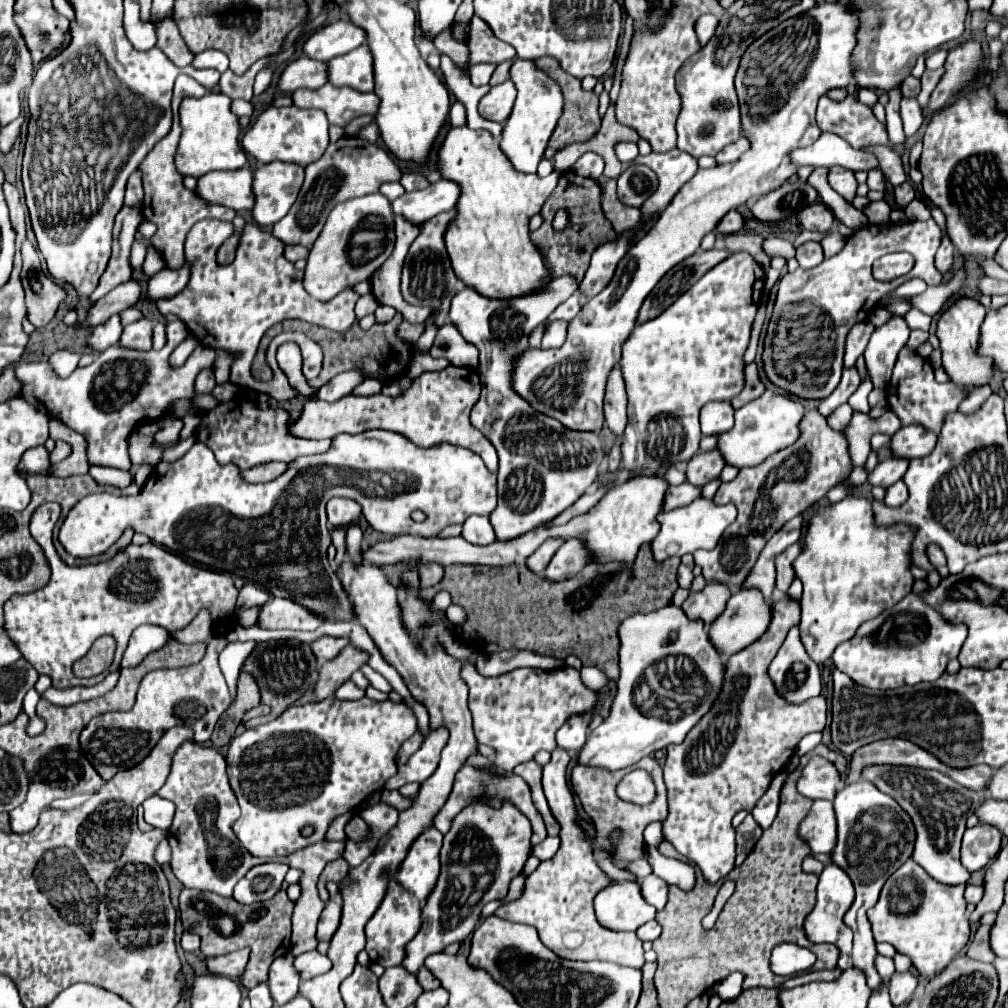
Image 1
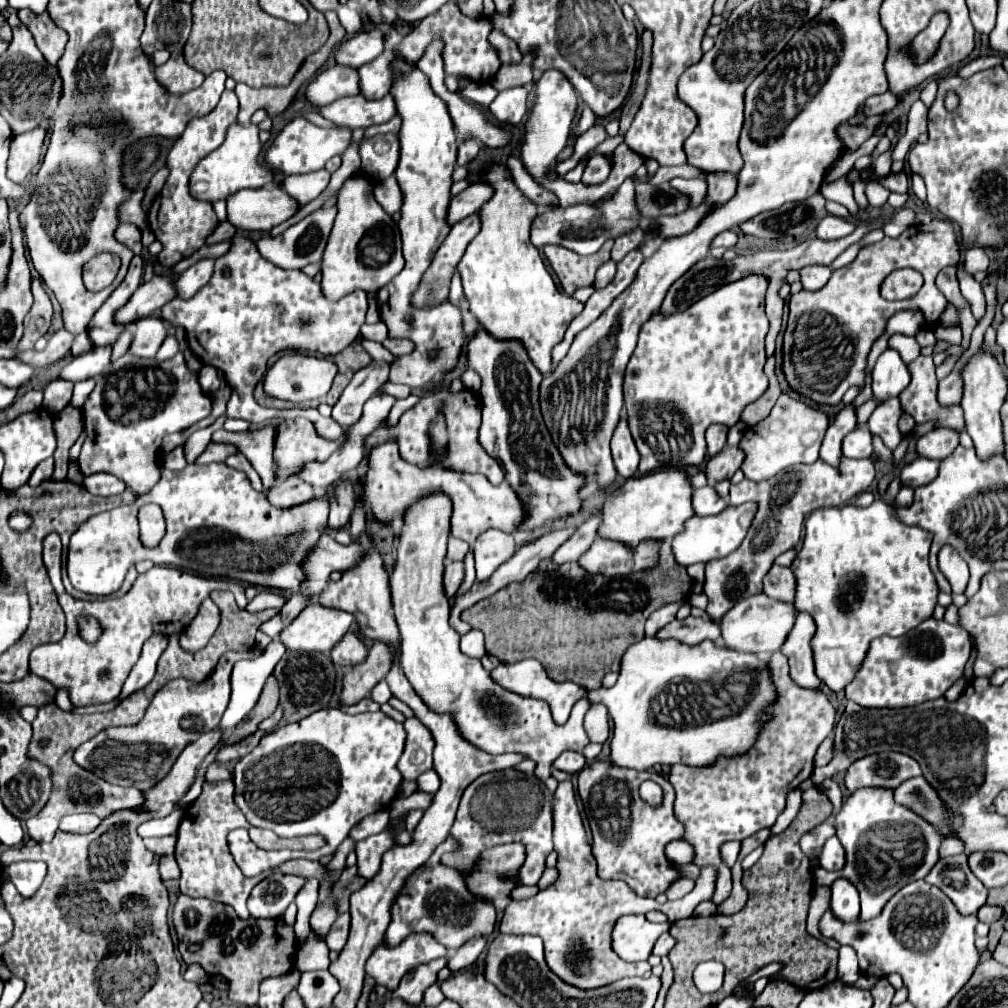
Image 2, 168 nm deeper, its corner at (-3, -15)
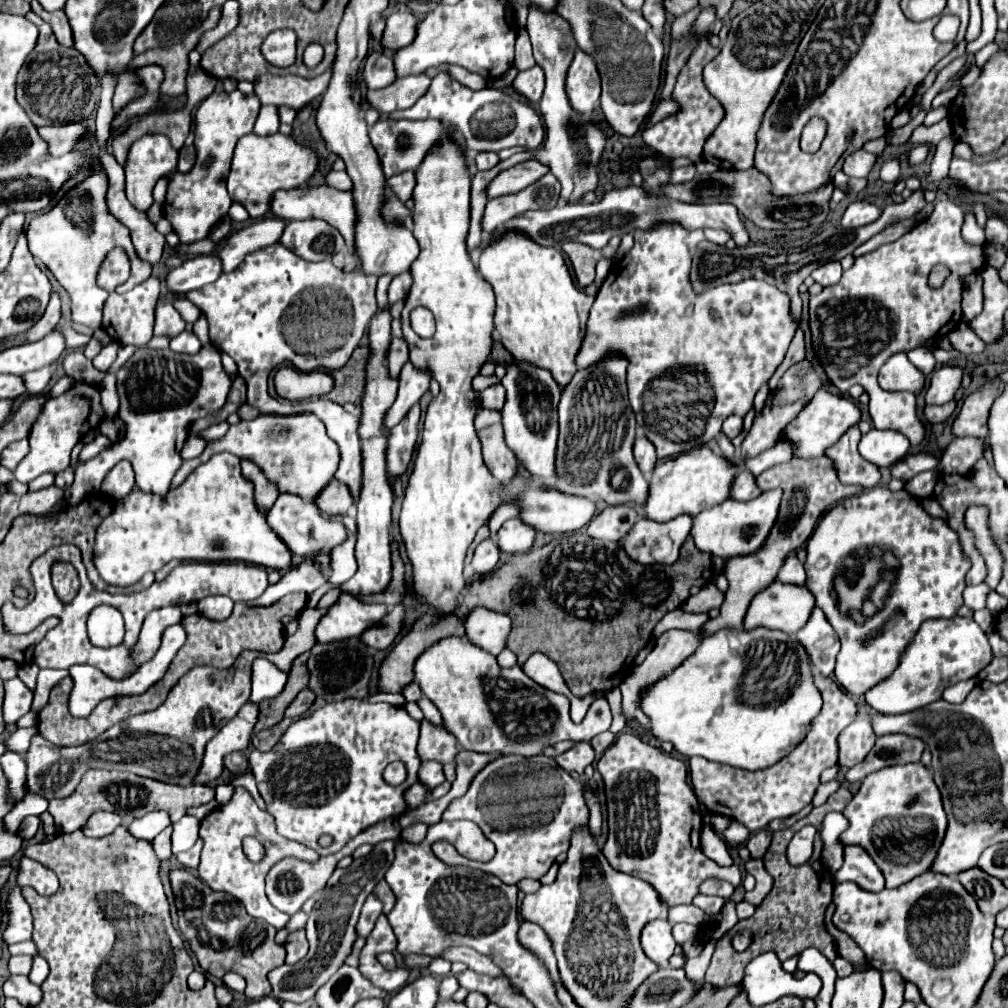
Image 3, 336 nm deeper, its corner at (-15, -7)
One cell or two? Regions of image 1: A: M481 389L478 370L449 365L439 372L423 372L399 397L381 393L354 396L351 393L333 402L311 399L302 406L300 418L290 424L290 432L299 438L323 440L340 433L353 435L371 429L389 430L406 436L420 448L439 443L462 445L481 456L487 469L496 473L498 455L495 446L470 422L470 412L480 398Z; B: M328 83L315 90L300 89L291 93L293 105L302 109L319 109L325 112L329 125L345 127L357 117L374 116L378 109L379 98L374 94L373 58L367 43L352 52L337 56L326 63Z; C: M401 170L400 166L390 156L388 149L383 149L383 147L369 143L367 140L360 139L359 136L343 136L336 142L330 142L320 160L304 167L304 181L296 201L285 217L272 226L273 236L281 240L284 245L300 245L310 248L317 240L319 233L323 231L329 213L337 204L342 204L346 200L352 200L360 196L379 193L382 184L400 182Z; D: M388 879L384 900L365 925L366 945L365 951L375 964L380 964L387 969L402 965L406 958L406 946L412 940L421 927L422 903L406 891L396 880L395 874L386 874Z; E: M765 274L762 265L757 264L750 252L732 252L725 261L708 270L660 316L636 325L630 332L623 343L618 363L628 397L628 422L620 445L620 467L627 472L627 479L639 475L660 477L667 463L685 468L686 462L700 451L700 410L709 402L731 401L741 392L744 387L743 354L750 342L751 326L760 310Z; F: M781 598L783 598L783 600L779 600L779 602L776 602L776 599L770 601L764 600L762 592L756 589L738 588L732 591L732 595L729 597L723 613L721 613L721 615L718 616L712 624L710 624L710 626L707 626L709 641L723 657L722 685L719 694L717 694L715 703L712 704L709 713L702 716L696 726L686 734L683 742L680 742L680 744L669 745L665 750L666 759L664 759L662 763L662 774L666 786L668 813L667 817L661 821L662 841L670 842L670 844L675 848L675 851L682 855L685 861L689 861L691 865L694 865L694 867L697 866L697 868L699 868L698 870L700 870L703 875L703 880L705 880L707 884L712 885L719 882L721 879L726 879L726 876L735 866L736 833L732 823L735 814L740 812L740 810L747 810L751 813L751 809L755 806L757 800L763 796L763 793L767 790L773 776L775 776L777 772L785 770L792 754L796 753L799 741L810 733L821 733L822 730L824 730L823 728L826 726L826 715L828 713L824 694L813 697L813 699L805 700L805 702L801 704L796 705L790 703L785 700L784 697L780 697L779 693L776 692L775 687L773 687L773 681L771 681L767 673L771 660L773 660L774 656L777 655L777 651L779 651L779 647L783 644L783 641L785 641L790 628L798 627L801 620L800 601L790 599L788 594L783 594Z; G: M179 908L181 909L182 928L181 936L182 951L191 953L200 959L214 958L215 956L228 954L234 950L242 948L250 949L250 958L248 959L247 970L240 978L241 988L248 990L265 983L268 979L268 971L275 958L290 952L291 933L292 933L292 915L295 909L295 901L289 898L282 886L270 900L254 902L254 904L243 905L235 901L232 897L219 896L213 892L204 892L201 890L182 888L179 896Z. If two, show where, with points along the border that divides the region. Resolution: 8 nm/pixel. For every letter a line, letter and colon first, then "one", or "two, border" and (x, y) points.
A: one
B: two, border (328, 83), (335, 86), (346, 85), (361, 92), (373, 92)
C: one
D: one
E: one
F: two, border (773, 600), (771, 603), (771, 618), (764, 631), (752, 642), (723, 658)
G: two, border (184, 931), (192, 931), (199, 936), (198, 950), (203, 957)

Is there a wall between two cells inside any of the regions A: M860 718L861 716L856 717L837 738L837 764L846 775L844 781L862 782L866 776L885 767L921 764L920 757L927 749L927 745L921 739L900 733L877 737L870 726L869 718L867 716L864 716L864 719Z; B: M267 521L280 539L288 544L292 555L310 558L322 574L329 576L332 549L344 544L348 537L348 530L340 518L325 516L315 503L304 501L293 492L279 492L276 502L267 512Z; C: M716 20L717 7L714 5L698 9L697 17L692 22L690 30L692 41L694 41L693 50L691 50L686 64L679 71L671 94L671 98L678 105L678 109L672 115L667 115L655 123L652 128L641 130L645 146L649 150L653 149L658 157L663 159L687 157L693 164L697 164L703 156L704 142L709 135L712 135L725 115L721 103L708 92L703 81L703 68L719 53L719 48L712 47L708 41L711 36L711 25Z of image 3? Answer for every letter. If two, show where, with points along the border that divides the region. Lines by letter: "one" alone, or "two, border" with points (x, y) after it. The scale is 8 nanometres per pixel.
A: two, border (877, 737), (864, 758), (843, 771)
B: one
C: one

